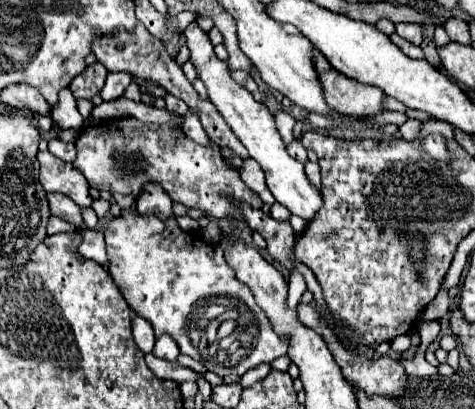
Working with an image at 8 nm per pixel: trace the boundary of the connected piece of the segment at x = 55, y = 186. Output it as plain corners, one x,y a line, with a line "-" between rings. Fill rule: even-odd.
38,152
36,158
40,162
40,182
46,192
60,192
78,206
92,204
86,178
70,162
64,162
50,152

